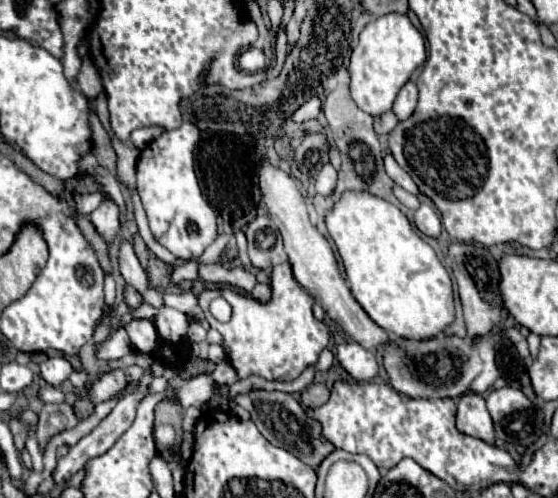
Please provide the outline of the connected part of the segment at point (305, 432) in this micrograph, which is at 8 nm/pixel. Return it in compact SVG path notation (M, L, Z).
M252 389L244 395L230 397L234 403L244 407L250 413L250 419L256 423L258 431L276 447L288 449L292 455L296 455L300 461L304 461L310 467L318 467L318 463L334 451L334 445L322 439L320 435L320 423L306 417L306 409L288 393L282 391L266 391L266 389Z

